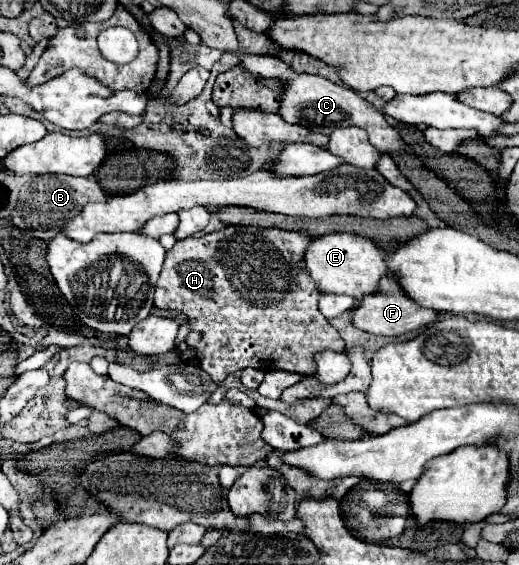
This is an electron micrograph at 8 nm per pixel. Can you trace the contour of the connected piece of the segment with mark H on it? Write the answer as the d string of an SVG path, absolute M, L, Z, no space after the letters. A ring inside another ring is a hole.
M224 226L218 232L212 234L204 234L204 236L192 236L192 238L184 238L178 240L174 244L172 250L168 250L166 260L164 260L164 268L160 272L158 284L156 284L156 296L154 296L154 306L160 310L178 310L182 314L188 316L188 322L192 324L192 332L188 334L186 342L188 346L192 346L198 352L200 358L200 366L204 370L208 370L208 374L212 374L214 382L222 382L228 374L238 372L240 368L260 368L260 370L288 370L288 372L298 372L302 376L314 376L316 374L316 362L314 356L318 352L324 350L332 350L332 352L344 352L344 340L340 338L338 330L320 314L318 310L318 298L322 296L322 292L316 288L314 280L308 276L308 270L304 268L304 252L306 248L312 244L312 236L308 238L308 234L304 232L294 232L294 230L280 230L280 228L260 228L260 226Z

